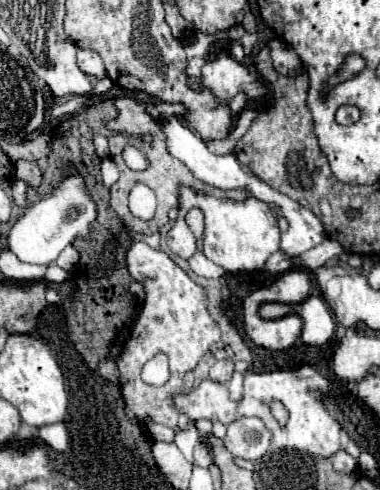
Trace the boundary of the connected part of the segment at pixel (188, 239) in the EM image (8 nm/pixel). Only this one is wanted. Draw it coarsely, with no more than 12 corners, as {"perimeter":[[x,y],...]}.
{"perimeter":[[180,188],[168,248],[196,252],[184,216],[204,214],[202,252],[226,272],[261,269],[280,248],[268,204]]}

